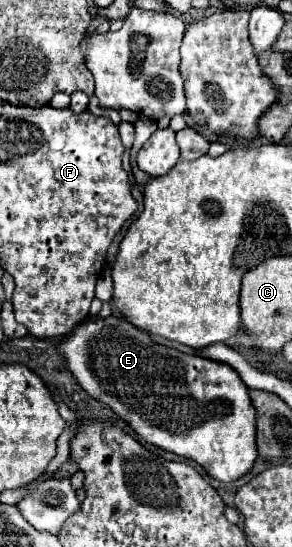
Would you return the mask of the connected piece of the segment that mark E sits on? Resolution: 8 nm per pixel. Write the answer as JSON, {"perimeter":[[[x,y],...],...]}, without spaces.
{"perimeter":[[[107,316],[105,320],[89,318],[81,322],[71,336],[61,340],[59,350],[83,390],[91,398],[97,398],[113,408],[113,412],[123,418],[145,442],[195,460],[211,478],[219,482],[235,482],[253,468],[257,460],[255,408],[247,398],[249,390],[245,382],[231,366],[155,344],[149,334],[115,316]]]}

